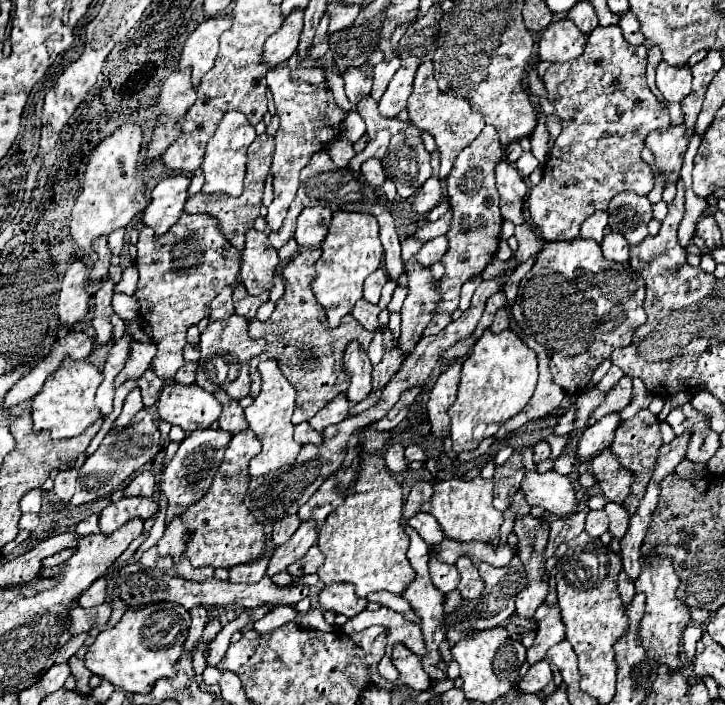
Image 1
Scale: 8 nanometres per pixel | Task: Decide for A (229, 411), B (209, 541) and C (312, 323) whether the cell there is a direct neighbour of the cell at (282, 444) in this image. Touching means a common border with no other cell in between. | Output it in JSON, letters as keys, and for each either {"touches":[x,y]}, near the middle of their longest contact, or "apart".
{"A":{"touches":[246,419]},"B":{"touches":[257,453]},"C":{"touches":[290,381]}}

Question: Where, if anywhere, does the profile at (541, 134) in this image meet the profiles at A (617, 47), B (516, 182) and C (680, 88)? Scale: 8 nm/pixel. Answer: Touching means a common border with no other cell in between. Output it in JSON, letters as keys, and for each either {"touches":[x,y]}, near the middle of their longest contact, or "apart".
{"A":{"touches":[546,158]},"B":"apart","C":"apart"}

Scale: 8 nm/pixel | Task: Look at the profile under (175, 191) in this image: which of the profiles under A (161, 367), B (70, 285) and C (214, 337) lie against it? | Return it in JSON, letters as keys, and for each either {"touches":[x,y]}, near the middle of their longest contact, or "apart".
{"A":{"touches":[171,225]},"B":"apart","C":"apart"}

